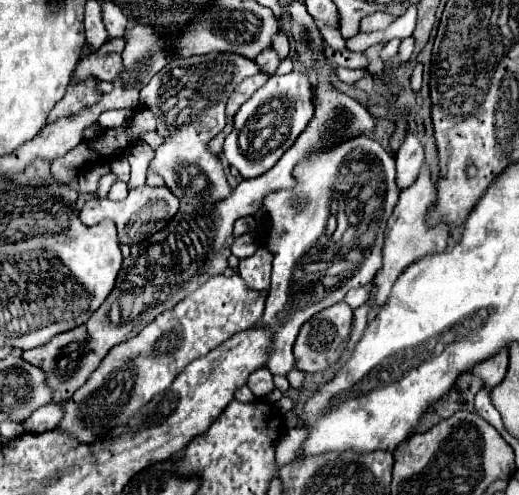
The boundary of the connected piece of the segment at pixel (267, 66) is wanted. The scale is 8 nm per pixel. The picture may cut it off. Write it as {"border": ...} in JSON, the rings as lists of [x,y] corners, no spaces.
{"border":[[[273,48],[261,52],[261,54],[255,58],[255,64],[257,64],[263,72],[267,72],[267,74],[273,74],[275,68],[279,66],[279,62],[281,62],[281,58],[275,54]]]}

